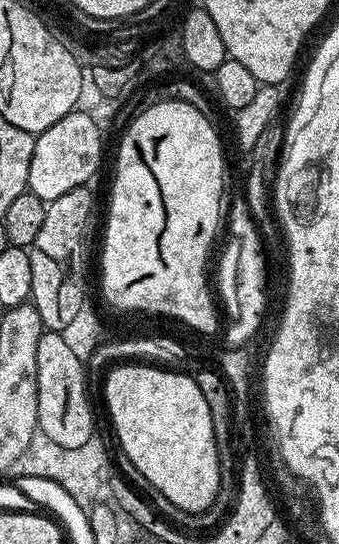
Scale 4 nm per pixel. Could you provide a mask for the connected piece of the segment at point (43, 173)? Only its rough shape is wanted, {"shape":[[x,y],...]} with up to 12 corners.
{"shape":[[78,108],[36,137],[27,190],[48,203],[88,185],[101,127]]}

